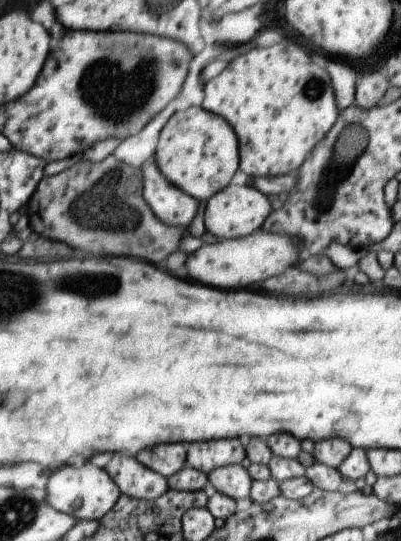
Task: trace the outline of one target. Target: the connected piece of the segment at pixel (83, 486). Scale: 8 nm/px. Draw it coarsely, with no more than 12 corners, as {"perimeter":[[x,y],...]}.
{"perimeter":[[92,463],[60,467],[45,503],[75,521],[102,520],[122,495]]}

